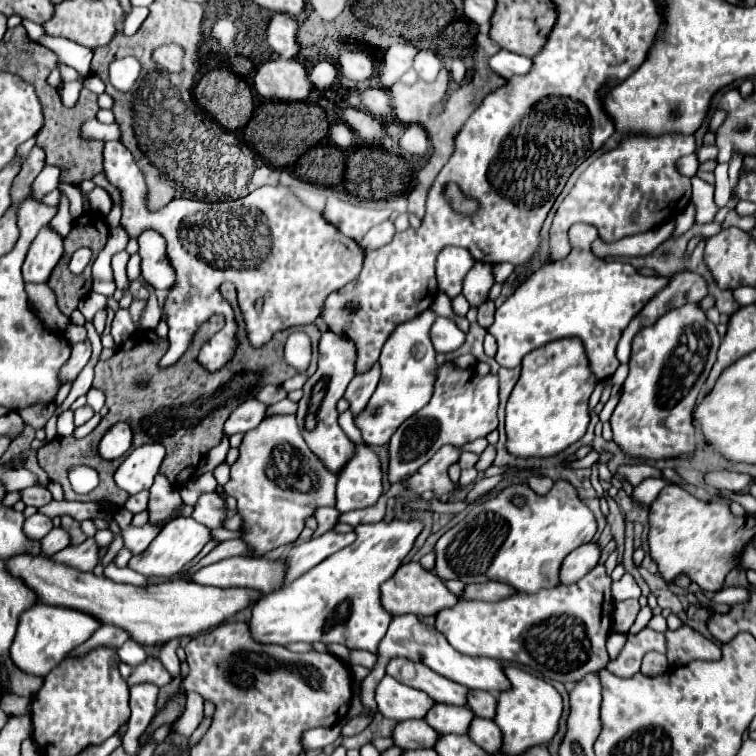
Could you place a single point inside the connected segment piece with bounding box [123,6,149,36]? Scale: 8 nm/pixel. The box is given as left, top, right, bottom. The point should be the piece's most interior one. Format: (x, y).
(133, 22)

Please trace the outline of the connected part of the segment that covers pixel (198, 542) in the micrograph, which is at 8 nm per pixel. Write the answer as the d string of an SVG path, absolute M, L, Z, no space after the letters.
M175 518L171 522L167 522L163 526L163 530L157 534L157 538L149 544L149 548L139 554L133 556L129 562L129 568L143 574L143 576L173 576L177 574L187 562L191 562L201 550L203 546L211 540L211 530L199 522L195 522L193 518Z

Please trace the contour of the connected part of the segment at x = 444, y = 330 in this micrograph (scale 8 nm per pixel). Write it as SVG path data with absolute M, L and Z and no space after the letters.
M437 318L431 326L431 340L437 354L447 354L455 352L465 342L465 334L457 328L453 320Z

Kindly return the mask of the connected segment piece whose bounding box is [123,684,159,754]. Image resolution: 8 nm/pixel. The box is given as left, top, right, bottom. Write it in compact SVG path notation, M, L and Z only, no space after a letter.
M135 684L131 686L131 718L129 718L129 730L123 736L123 748L129 754L137 754L139 742L137 738L141 732L149 726L151 718L155 716L155 702L157 702L159 688L153 684Z

